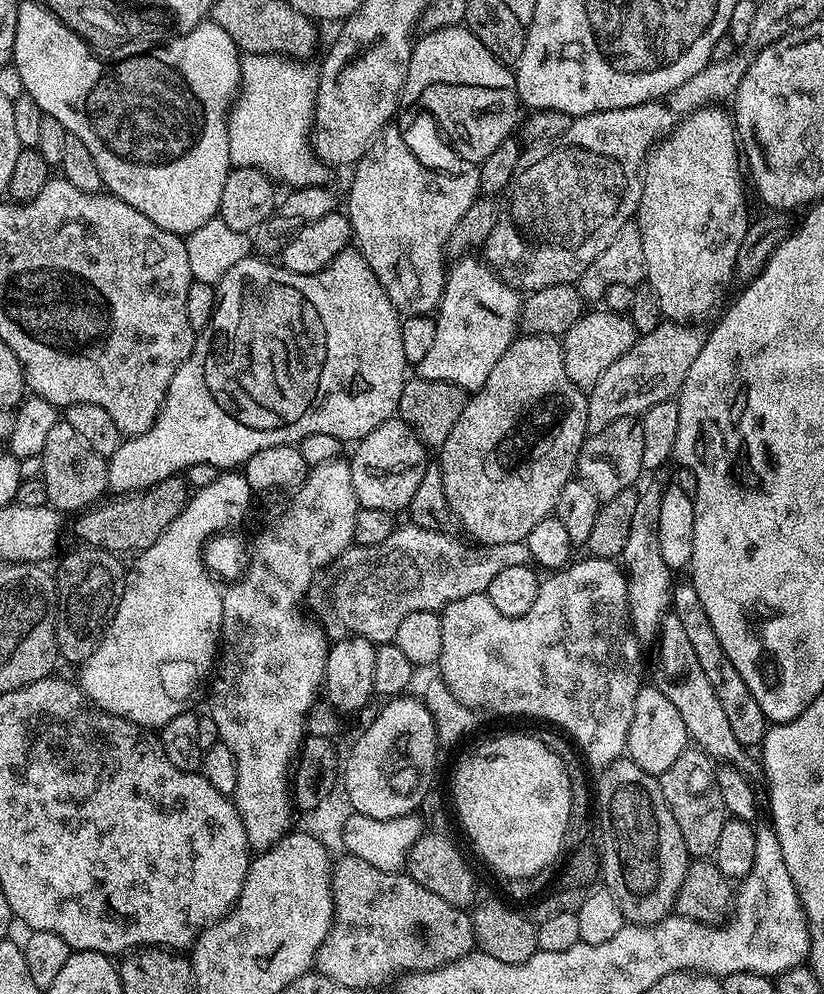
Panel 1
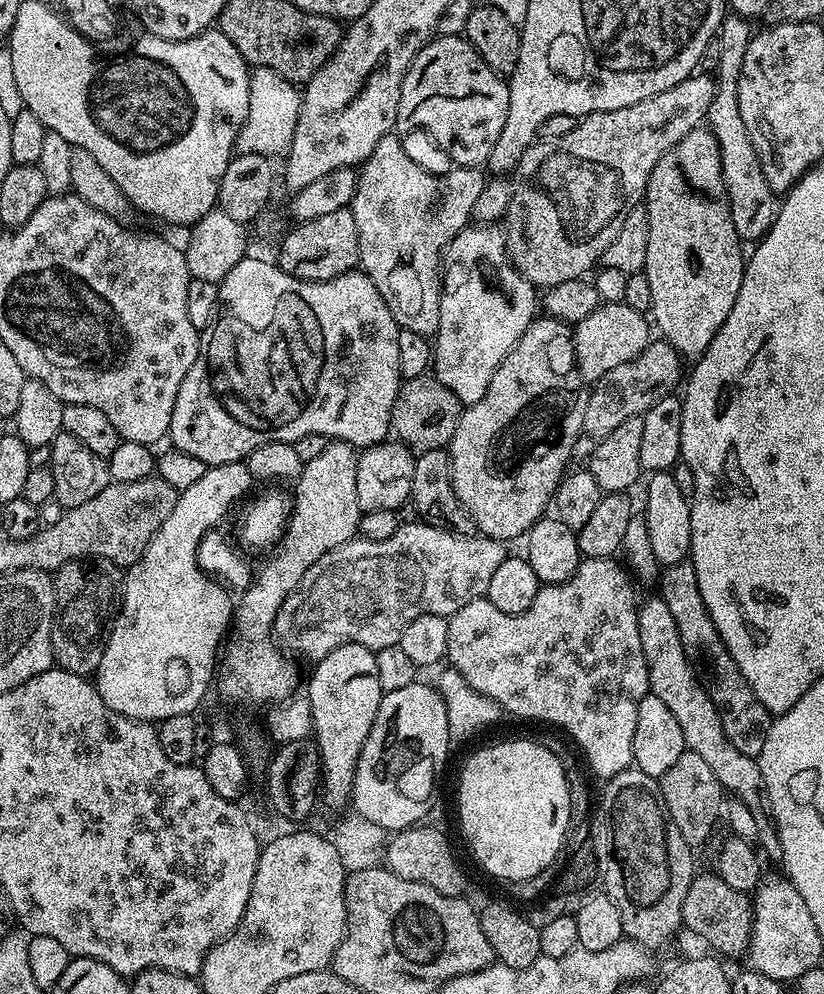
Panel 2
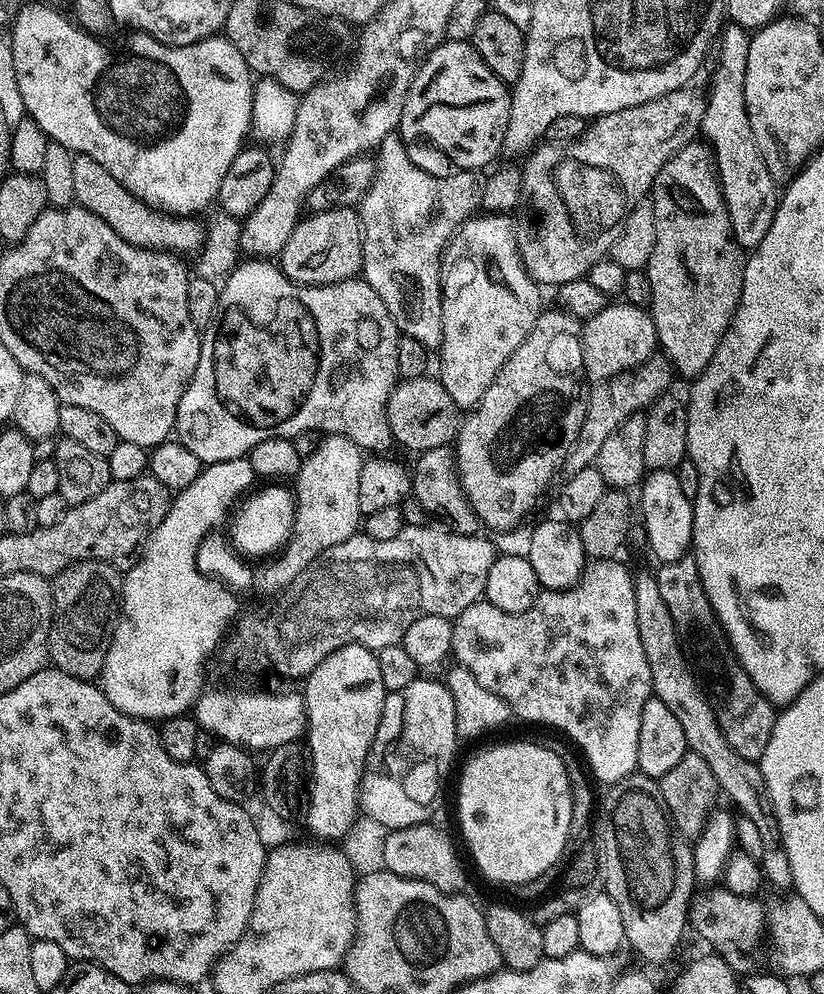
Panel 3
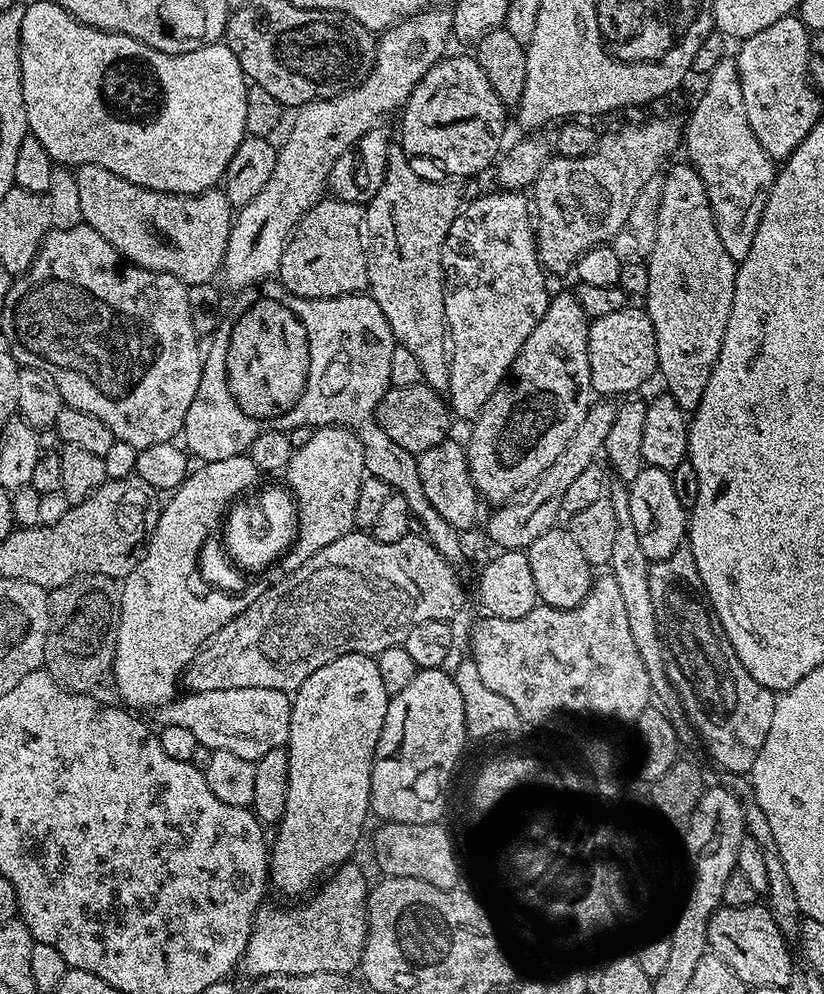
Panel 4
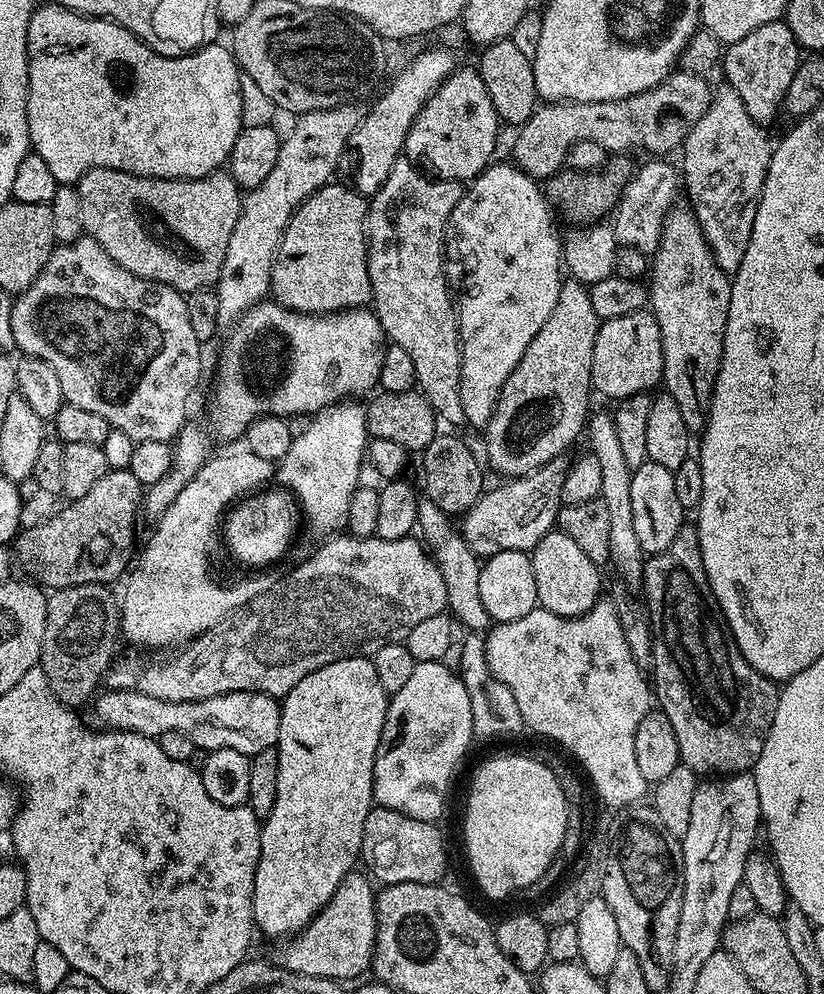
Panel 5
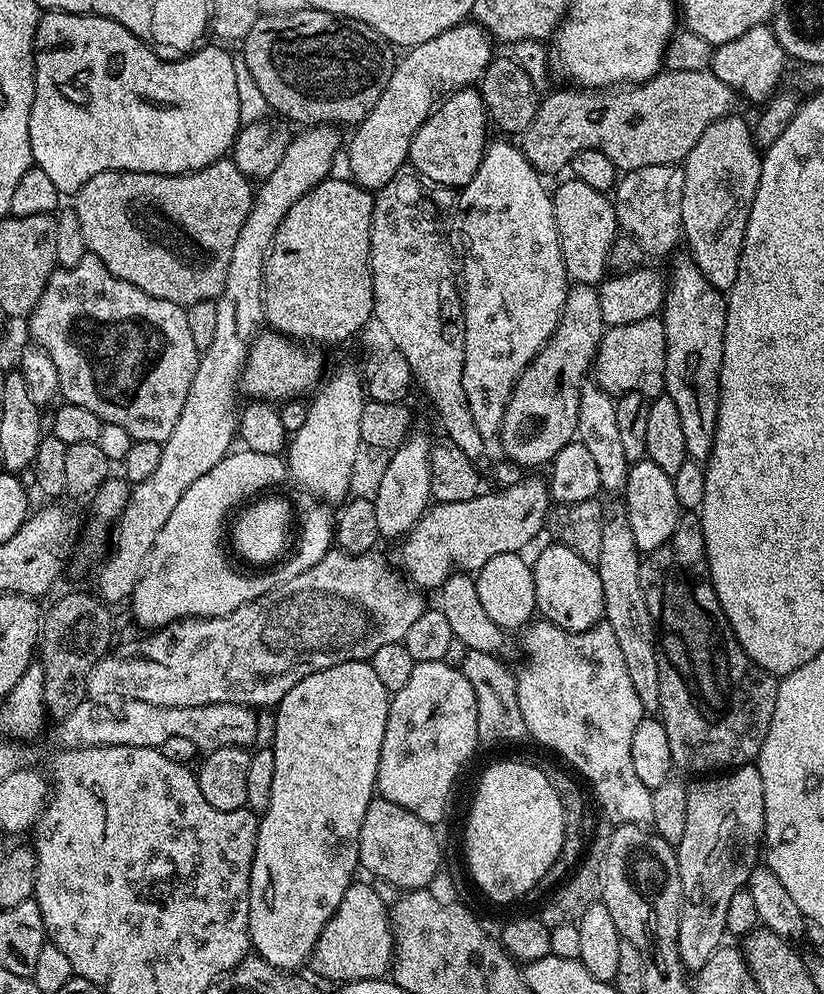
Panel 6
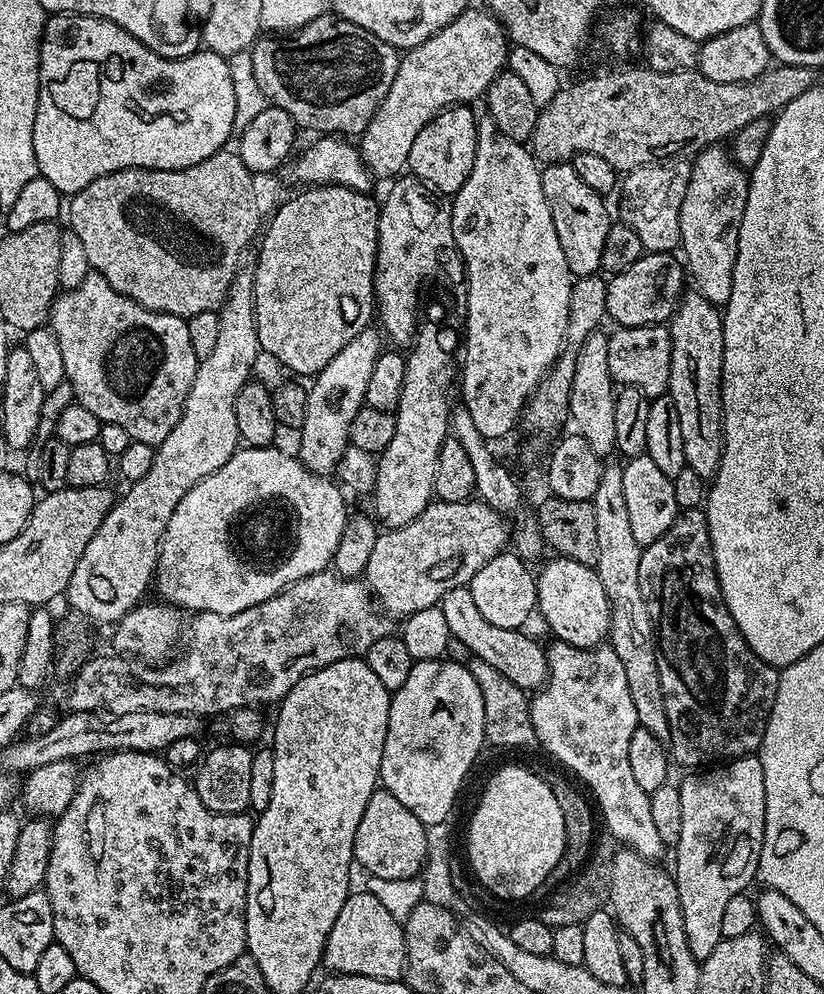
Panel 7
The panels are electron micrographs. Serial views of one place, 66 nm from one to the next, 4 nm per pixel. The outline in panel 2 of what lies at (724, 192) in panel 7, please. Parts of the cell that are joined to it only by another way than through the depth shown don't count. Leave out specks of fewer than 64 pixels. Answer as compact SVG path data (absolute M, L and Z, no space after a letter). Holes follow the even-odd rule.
M728 14L720 24L720 31L716 33L723 51L714 71L716 93L714 102L710 102L706 124L712 129L720 147L724 189L728 192L728 203L732 206L732 221L736 233L740 235L741 241L759 242L772 227L778 211L778 200L766 182L766 174L762 174L754 142L750 142L750 134L746 134L746 122L742 122L742 110L738 110L738 78L742 74L746 46L750 46L754 35L754 28L748 24L751 23L745 17Z

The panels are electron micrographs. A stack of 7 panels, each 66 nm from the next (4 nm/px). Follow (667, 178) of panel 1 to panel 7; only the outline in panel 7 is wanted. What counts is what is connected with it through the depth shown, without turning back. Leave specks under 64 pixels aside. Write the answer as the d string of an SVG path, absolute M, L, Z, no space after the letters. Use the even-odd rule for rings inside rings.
M692 290L681 300L676 307L676 312L670 321L670 331L672 334L672 358L670 364L670 382L668 383L667 395L672 397L674 406L678 406L678 423L682 425L682 450L686 450L686 465L690 470L700 474L704 481L711 481L720 466L720 459L724 453L724 407L722 406L722 362L724 361L724 317L721 309L717 305L710 303L698 291Z

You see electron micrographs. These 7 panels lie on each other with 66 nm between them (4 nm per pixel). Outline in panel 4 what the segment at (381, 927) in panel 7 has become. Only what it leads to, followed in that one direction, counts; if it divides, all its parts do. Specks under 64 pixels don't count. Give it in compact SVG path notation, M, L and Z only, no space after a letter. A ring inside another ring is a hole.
M349 862L346 864L341 864L339 868L335 869L305 899L303 902L305 904L300 904L297 908L268 908L268 906L261 906L256 912L256 920L252 923L252 933L248 939L248 945L244 951L244 958L242 961L242 968L245 968L249 972L249 977L259 978L262 976L305 976L306 974L318 974L319 972L343 972L345 974L352 974L359 969L360 966L360 955L364 949L364 943L366 942L366 934L368 933L368 890L370 887L370 880L364 877L364 872L362 869L356 865L356 862Z

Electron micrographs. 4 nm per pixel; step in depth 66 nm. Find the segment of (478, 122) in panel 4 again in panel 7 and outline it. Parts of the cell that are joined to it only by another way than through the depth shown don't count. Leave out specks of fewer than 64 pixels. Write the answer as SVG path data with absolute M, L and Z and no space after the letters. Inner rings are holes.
M457 106L439 112L426 126L422 126L422 130L418 130L414 146L410 146L407 171L437 193L455 194L462 182L470 178L470 170L474 170L478 116L477 113L472 113L472 110L468 106Z

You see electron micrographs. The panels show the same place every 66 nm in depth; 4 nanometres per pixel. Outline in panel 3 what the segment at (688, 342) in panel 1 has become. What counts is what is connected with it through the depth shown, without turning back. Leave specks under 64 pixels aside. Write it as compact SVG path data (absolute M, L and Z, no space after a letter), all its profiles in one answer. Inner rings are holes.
M653 354L648 361L631 372L624 372L621 376L613 376L611 380L602 380L593 383L587 389L588 401L586 402L586 414L582 426L578 430L578 438L570 446L562 465L565 473L571 474L578 470L586 470L596 463L598 450L602 450L602 442L618 430L622 422L629 417L637 415L641 410L647 409L660 396L669 391L668 388L674 381L672 365L662 354Z

